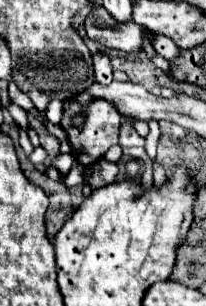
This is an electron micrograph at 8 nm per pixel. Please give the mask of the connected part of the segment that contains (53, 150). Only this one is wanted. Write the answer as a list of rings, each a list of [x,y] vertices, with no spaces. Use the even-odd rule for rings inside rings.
[[[28,115],[28,123],[30,123],[32,129],[38,133],[38,137],[40,137],[40,145],[42,145],[44,151],[48,153],[48,159],[44,161],[44,165],[52,165],[54,157],[58,157],[58,153],[60,153],[60,141],[58,141],[52,133],[48,133],[46,127],[44,127],[40,121],[34,119],[34,115]]]

